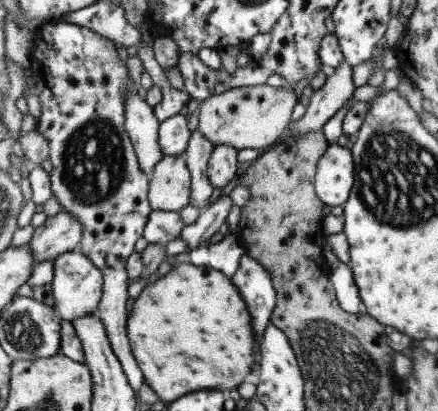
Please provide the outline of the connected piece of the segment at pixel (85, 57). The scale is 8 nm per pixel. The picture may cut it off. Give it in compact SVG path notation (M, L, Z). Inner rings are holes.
M50 20L44 23L38 32L38 59L42 64L41 98L42 115L38 119L36 129L50 140L50 161L53 165L50 179L54 197L62 203L64 210L80 219L84 225L84 237L80 240L78 250L96 264L103 272L105 285L103 299L97 310L102 321L107 325L107 333L111 339L112 348L123 363L124 371L137 394L142 393L146 383L143 371L136 363L136 356L132 353L131 341L127 333L128 286L132 283L127 262L136 251L136 243L143 237L148 218L152 215L149 199L151 187L150 175L139 164L139 156L135 151L135 144L126 130L126 97L128 91L136 89L136 83L126 62L122 61L118 53L118 44L108 39L108 36L81 26L76 23Z

